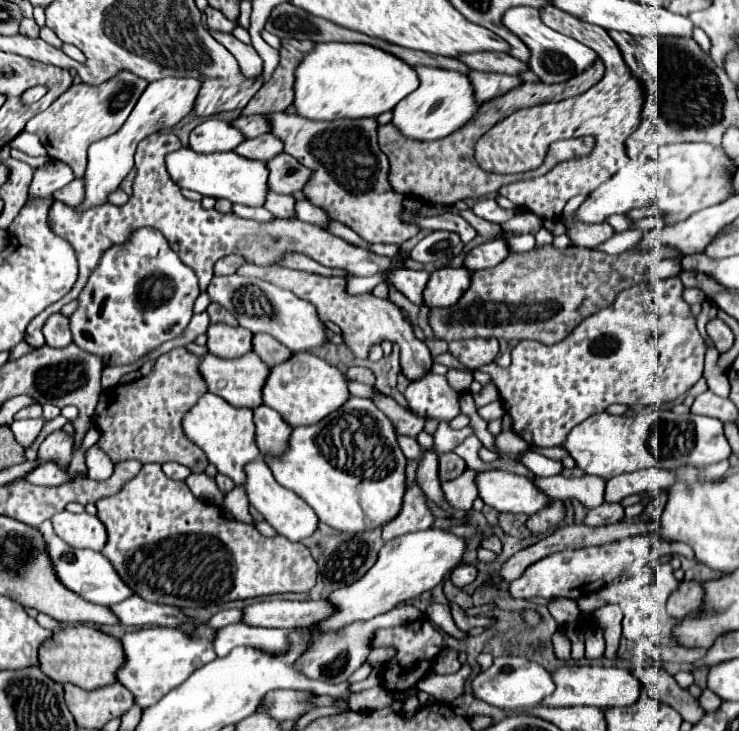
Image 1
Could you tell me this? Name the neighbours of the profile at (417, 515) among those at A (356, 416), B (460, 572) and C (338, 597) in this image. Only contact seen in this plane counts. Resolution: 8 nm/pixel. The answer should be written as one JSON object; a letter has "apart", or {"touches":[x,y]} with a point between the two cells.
{"A":{"touches":[399,511]},"B":"apart","C":{"touches":[407,532]}}

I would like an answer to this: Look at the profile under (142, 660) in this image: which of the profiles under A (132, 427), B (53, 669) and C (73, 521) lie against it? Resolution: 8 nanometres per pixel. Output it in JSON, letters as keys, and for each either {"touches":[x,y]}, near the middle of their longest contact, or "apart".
{"A":"apart","B":{"touches":[124,659]},"C":"apart"}

